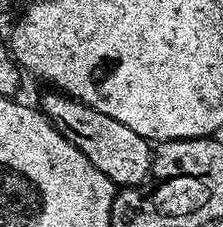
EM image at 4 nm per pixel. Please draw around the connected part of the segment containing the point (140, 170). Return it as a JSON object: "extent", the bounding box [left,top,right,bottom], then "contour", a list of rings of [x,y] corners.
{"extent":[41,91,152,187],"contour":[[[58,91],[47,92],[51,93],[44,95],[41,111],[51,120],[52,127],[65,139],[69,139],[69,143],[73,143],[73,147],[77,147],[77,151],[81,151],[85,155],[85,159],[89,159],[89,163],[93,163],[93,167],[97,167],[97,171],[101,171],[101,175],[108,177],[117,187],[142,185],[152,176],[152,142],[146,141],[141,135],[137,135],[137,131],[125,127],[125,123],[117,123],[117,119],[109,119],[109,115],[101,115],[101,111],[81,103],[76,97],[69,97],[67,94]]]}

